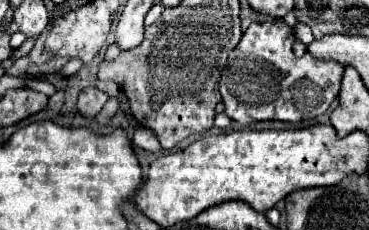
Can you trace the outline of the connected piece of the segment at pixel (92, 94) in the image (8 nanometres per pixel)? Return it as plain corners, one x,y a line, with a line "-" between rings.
86,88
78,94
78,112
86,118
94,118
102,110
106,100
108,100
108,96
101,90

